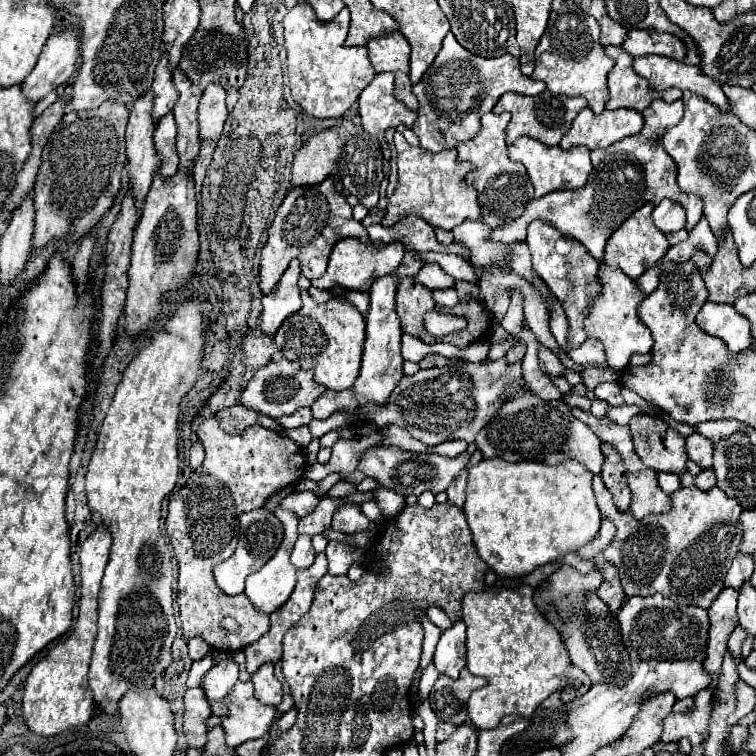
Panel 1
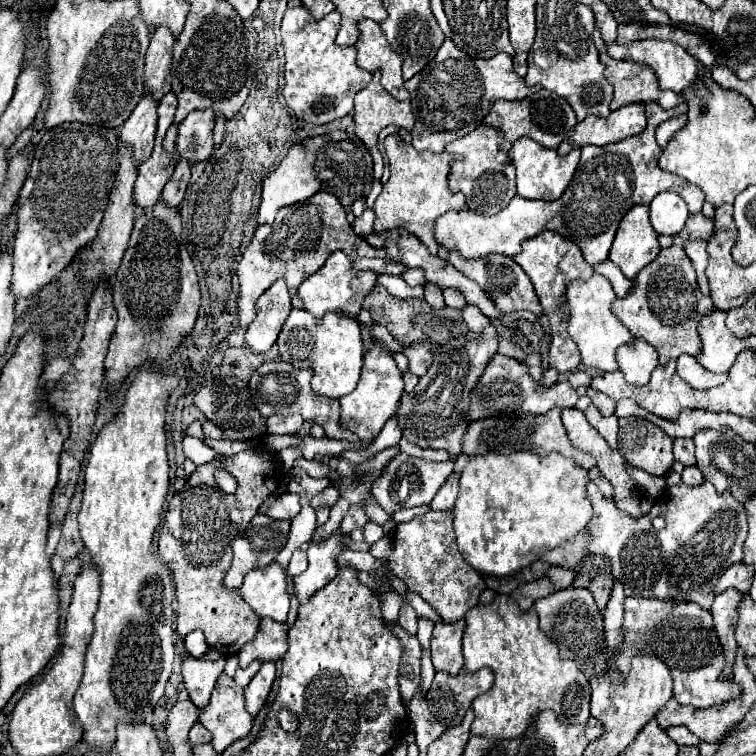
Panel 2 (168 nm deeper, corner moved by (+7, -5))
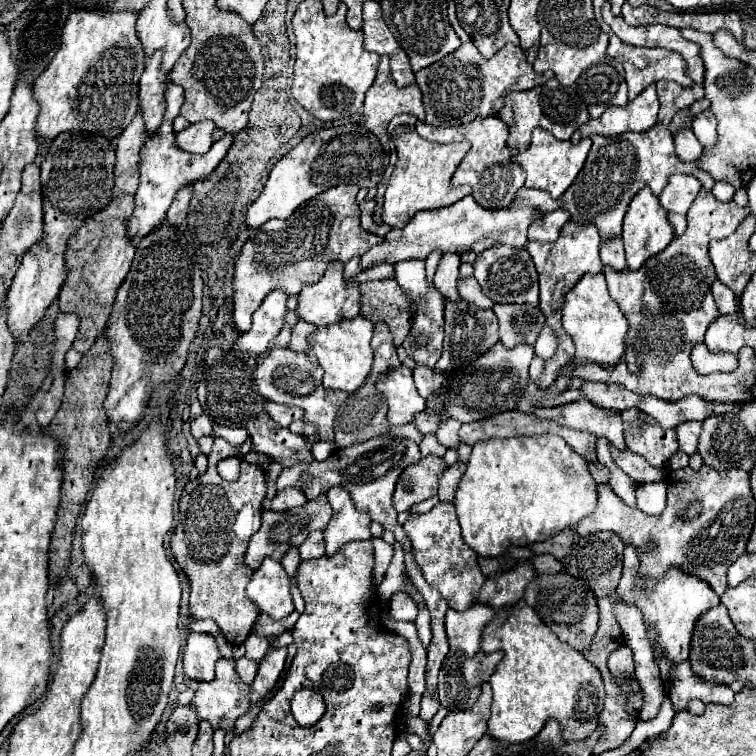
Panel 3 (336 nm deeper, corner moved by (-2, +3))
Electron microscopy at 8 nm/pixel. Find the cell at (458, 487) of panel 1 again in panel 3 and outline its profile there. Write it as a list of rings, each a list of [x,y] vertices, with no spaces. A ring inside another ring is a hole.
[[[458,462],[444,470],[444,474],[438,480],[438,498],[440,498],[440,502],[452,502],[454,500],[460,476],[462,476],[462,466]]]

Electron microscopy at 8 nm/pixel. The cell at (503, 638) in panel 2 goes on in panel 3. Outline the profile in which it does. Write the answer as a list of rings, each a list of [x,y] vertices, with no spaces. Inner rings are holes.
[[[520,602],[520,614],[502,610],[496,616],[484,632],[482,650],[504,652],[502,662],[490,678],[494,702],[488,732],[496,740],[522,744],[532,740],[548,720],[560,724],[562,736],[568,742],[584,740],[596,730],[604,706],[604,682],[600,672],[580,652],[560,642],[526,602]]]

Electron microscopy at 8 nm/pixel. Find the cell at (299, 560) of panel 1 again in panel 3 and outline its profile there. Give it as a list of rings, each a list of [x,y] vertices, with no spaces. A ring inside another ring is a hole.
[[[312,532],[308,540],[300,546],[300,556],[302,560],[312,560],[312,558],[322,558],[326,554],[326,544],[322,532]]]

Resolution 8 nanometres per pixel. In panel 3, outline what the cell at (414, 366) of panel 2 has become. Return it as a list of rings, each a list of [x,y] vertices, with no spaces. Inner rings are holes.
[[[408,260],[408,262],[400,262],[394,266],[396,270],[396,282],[400,284],[400,288],[406,292],[408,300],[414,304],[416,312],[414,312],[414,320],[412,320],[412,328],[406,336],[406,340],[402,342],[406,354],[416,360],[418,364],[430,366],[434,368],[440,354],[442,354],[442,340],[444,340],[444,300],[442,294],[434,288],[434,284],[428,282],[426,272],[424,272],[424,262],[422,260]]]

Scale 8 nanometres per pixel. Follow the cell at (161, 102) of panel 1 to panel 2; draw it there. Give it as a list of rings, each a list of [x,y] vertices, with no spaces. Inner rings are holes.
[[[145,92],[145,96],[141,98],[141,102],[131,112],[129,120],[123,124],[123,128],[119,132],[119,140],[133,148],[133,156],[139,164],[145,160],[147,154],[151,154],[151,144],[153,144],[153,138],[155,138],[155,130],[157,130],[157,100],[151,98],[151,92]]]

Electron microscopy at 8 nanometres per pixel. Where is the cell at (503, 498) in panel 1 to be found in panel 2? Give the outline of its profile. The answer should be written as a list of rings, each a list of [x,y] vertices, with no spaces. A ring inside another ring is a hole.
[[[517,452],[509,456],[473,456],[461,472],[459,498],[453,508],[453,528],[459,552],[477,572],[485,576],[513,576],[521,572],[535,560],[541,560],[545,552],[565,544],[575,534],[587,528],[587,522],[593,518],[593,508],[585,492],[587,480],[589,476],[585,468],[559,454],[551,454],[545,458],[527,452]]]

